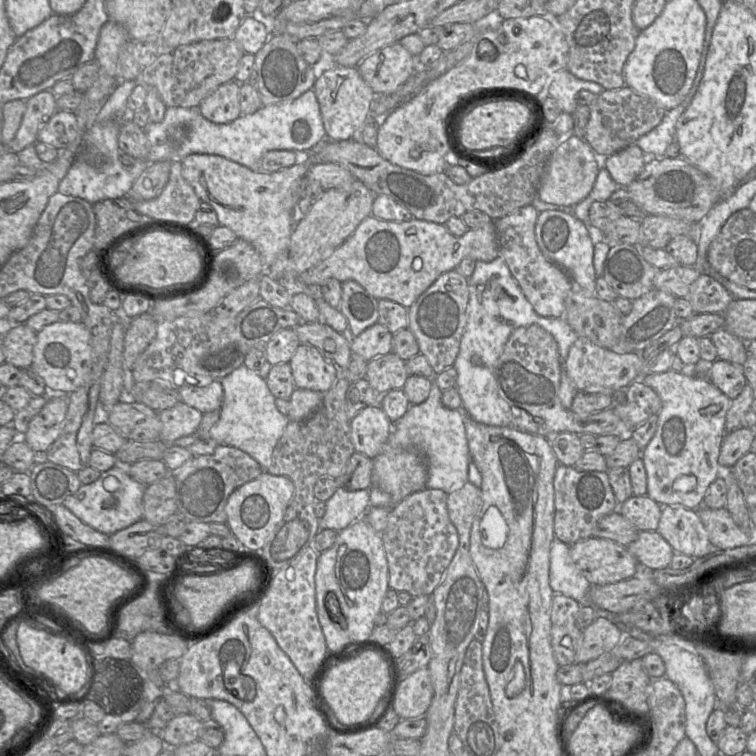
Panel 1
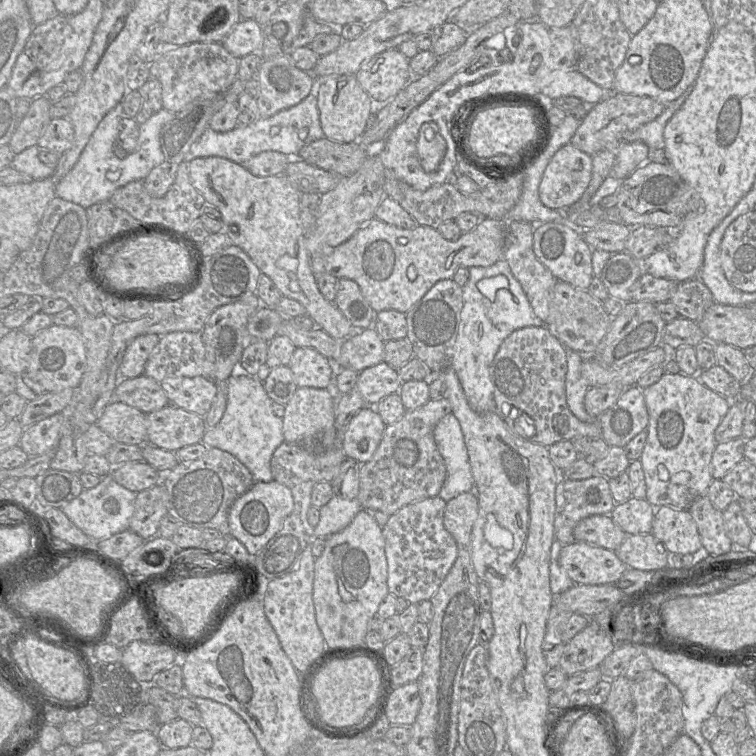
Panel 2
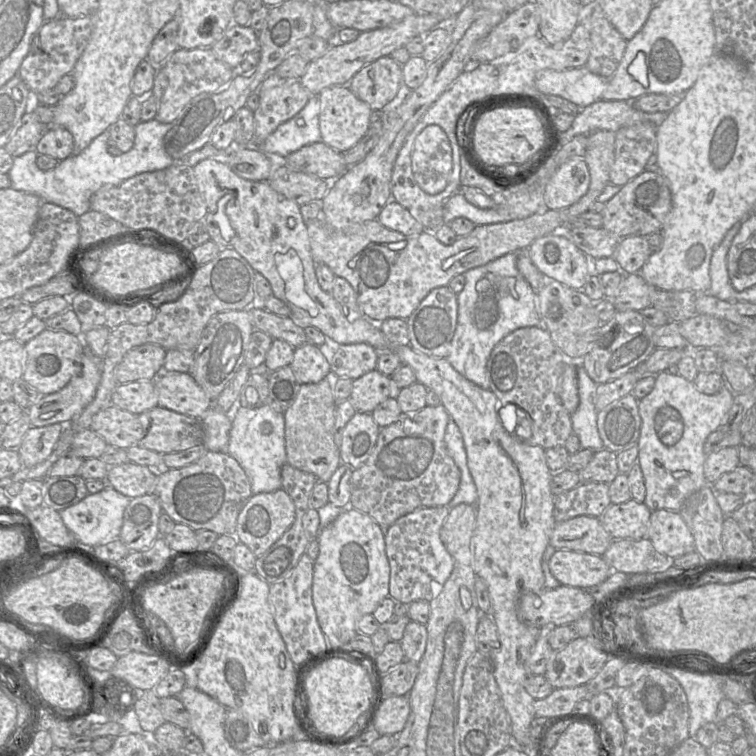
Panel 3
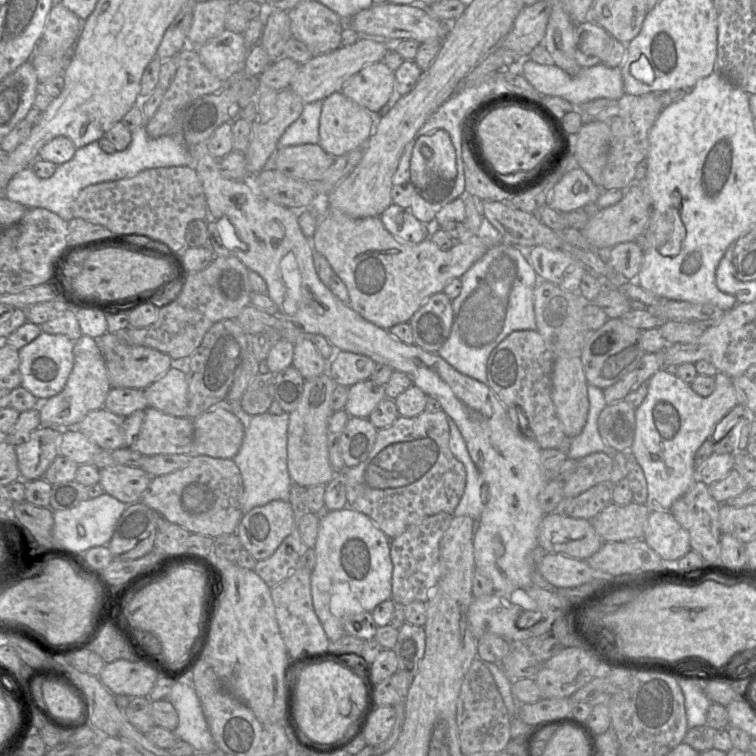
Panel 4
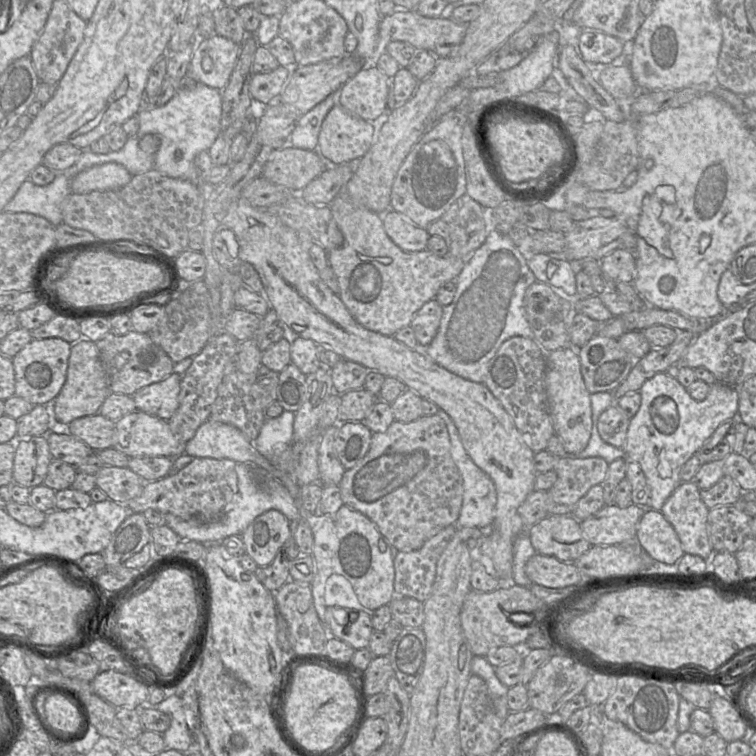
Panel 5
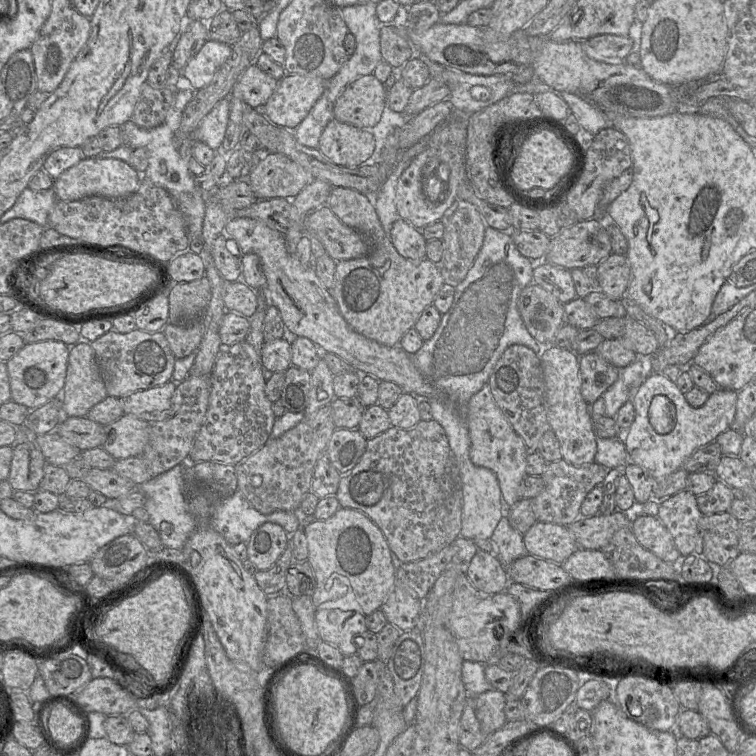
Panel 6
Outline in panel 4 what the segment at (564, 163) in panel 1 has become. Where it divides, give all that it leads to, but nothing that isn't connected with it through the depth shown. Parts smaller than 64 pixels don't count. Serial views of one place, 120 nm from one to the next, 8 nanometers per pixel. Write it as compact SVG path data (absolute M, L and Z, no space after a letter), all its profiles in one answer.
M574 166L549 192L546 205L561 213L582 210L585 205L596 203L601 191L607 190L601 190L585 171Z

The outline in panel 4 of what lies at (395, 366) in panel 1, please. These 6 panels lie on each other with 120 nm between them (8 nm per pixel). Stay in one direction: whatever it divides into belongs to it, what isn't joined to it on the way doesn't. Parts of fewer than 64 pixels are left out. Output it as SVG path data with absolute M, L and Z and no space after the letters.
M368 379L349 387L344 409L350 417L368 418L385 397L385 385Z

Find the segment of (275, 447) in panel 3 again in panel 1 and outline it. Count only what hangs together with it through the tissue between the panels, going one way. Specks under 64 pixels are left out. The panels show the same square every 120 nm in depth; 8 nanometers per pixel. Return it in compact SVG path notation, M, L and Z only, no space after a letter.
M241 365L220 381L224 392L220 417L210 428L207 438L214 439L218 445L228 445L246 452L263 470L267 470L273 450L290 422L288 416L278 411L276 398L269 391L266 379L261 378L258 372Z

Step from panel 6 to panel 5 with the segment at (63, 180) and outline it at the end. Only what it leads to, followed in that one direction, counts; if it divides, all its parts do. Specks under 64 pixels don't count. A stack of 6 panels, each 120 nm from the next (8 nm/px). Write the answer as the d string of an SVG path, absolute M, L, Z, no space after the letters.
M114 162L93 166L73 178L71 193L117 190L127 185L132 177L124 166Z

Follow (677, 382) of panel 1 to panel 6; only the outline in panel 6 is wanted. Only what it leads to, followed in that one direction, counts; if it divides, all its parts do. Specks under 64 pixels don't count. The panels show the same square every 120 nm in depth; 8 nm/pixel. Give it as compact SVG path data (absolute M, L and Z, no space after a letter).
M661 372L652 373L632 398L635 418L623 434L628 461L642 467L654 479L655 487L657 481L679 470L696 450L731 428L737 397L738 392L719 388L709 395L703 406L694 408L675 382Z

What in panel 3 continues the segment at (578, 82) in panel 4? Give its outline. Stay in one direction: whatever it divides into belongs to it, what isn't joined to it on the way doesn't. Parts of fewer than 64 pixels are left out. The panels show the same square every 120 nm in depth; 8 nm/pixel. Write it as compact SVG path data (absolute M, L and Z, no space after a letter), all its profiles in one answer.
M583 66L563 71L541 70L536 74L535 84L538 91L560 96L581 109L602 99L609 79L596 75Z

